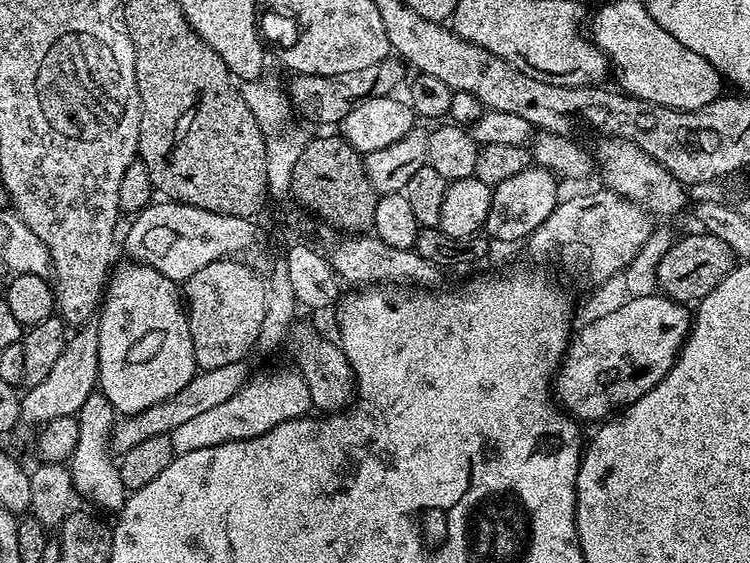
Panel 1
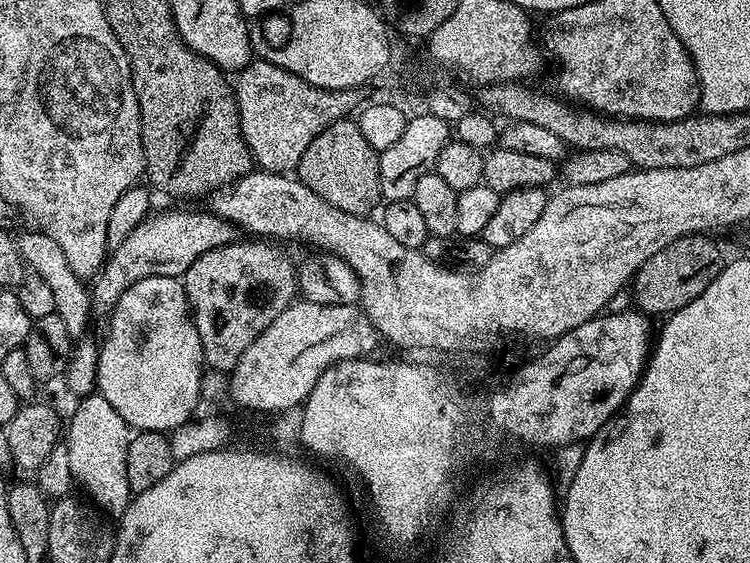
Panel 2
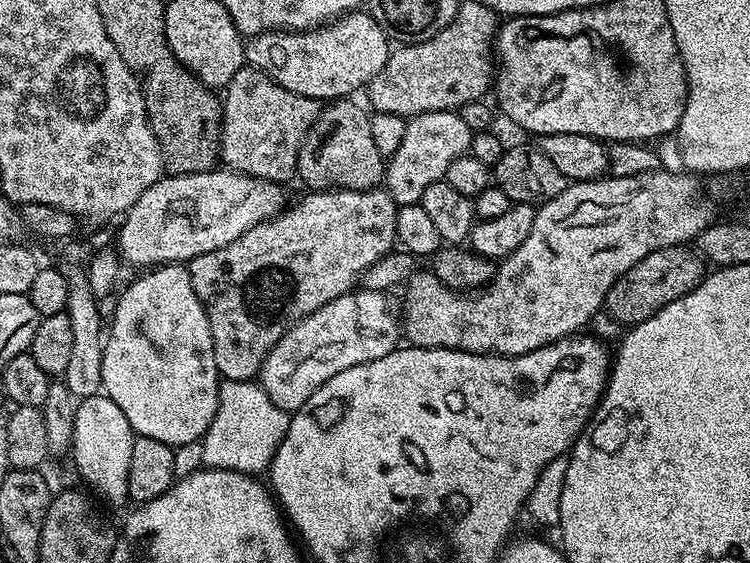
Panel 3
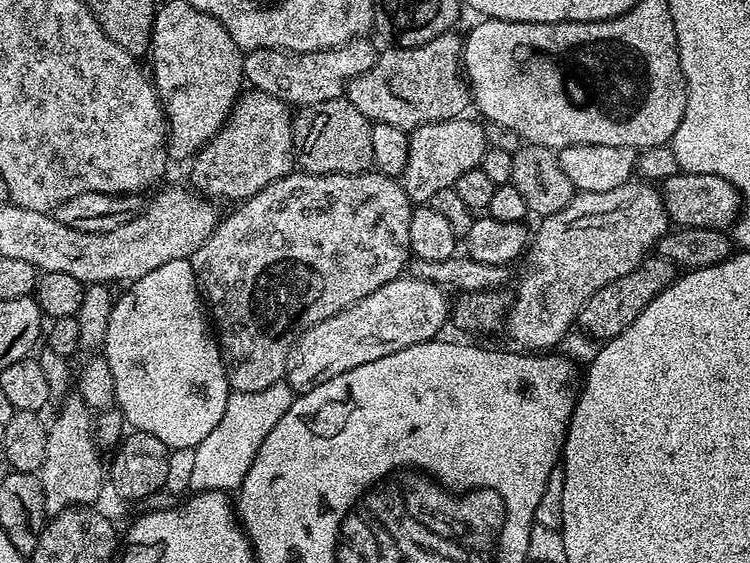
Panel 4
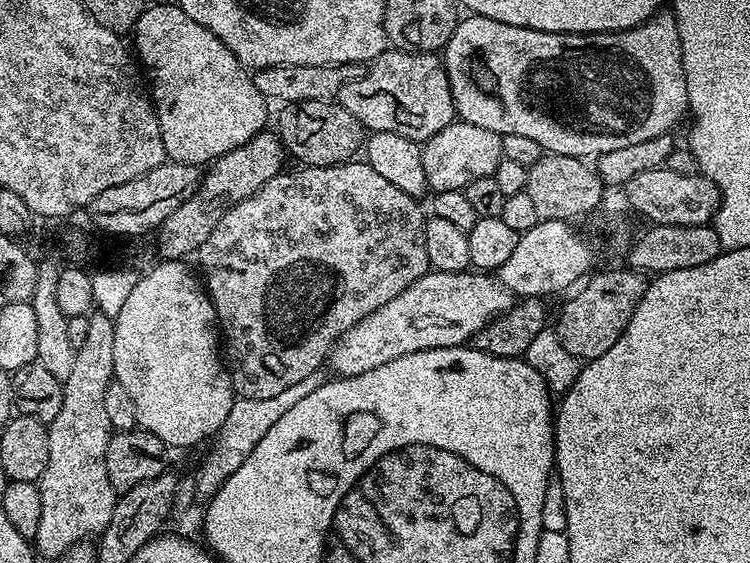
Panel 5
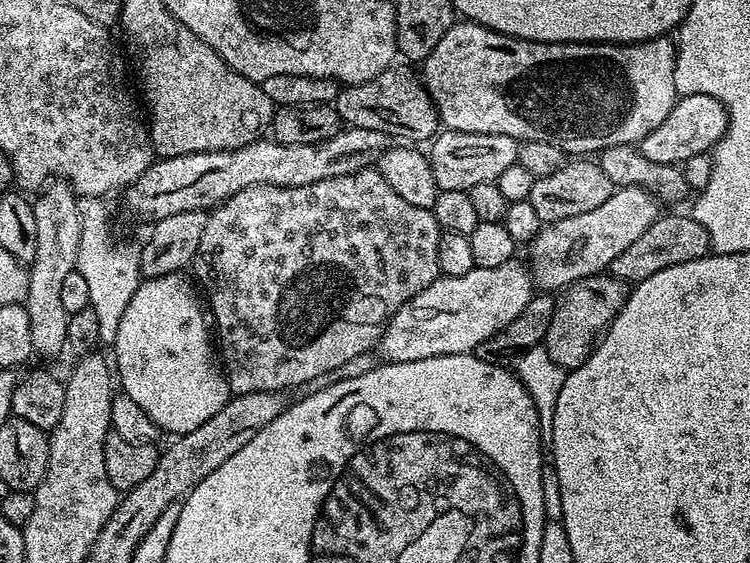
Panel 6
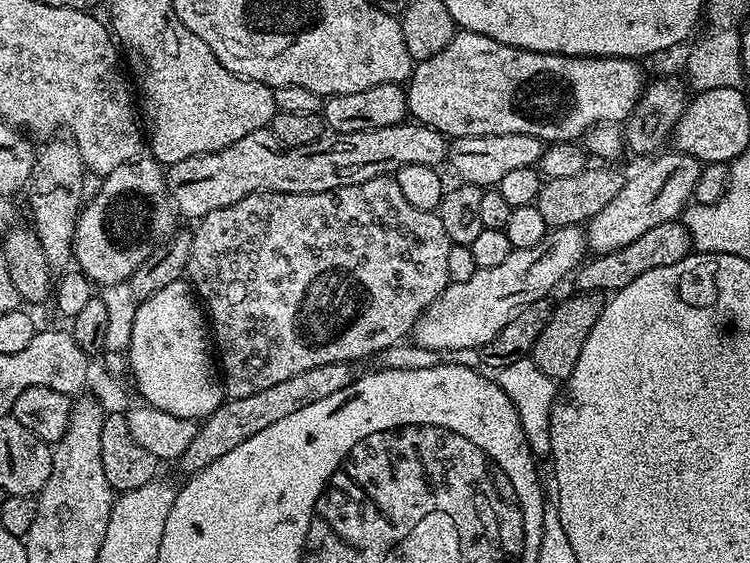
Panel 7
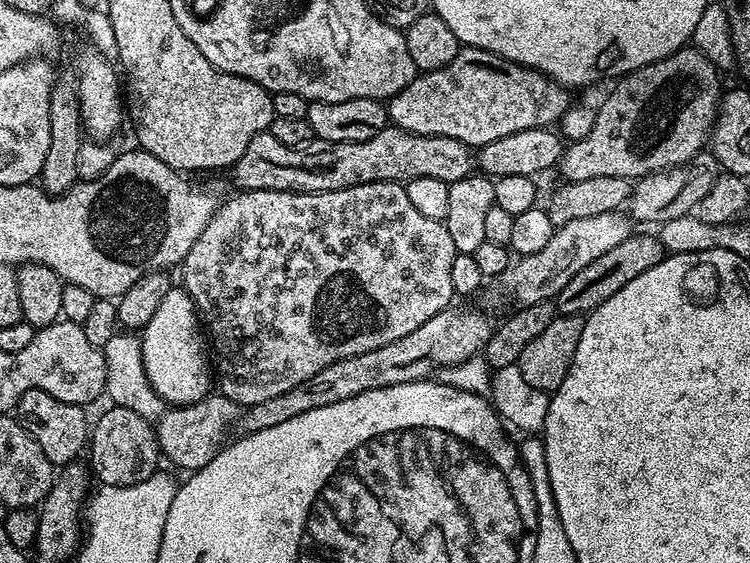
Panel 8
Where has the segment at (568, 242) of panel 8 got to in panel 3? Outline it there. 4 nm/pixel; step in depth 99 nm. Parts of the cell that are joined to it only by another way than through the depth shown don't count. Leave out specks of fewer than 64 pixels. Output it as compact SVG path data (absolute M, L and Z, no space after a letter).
M361 287L326 302L326 306L292 325L260 367L258 383L268 392L271 402L284 412L296 412L334 374L374 362L374 358L386 358L393 352L402 340L402 320L392 313L392 304L386 297L384 292Z

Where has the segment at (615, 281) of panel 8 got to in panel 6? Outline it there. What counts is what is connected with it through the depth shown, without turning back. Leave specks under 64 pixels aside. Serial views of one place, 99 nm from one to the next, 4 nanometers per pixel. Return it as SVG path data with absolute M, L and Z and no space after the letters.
M662 214L645 230L631 246L626 246L618 258L614 258L610 269L616 279L635 286L650 278L650 274L658 274L658 270L666 270L666 266L682 266L682 262L694 262L694 258L702 258L712 252L710 234L690 214L684 216L668 216Z

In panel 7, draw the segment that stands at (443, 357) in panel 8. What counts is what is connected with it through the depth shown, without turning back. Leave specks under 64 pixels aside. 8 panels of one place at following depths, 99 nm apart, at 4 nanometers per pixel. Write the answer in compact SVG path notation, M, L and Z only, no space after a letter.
M334 362L326 366L318 366L314 370L306 370L302 374L294 374L294 378L286 378L286 382L278 382L278 386L270 386L267 390L258 390L258 394L250 394L246 398L225 399L214 414L197 427L194 442L186 448L186 454L179 458L179 467L185 468L185 473L201 472L210 462L218 462L222 454L230 454L246 438L254 438L254 434L266 430L266 426L274 426L289 414L302 410L302 406L310 406L310 402L318 402L318 398L330 398L330 394L338 394L346 386L350 386L354 379L353 365Z

